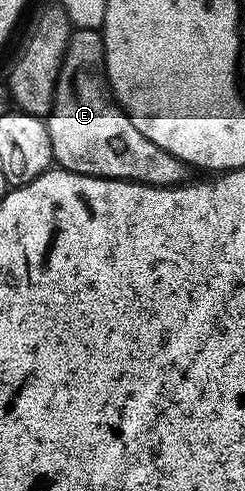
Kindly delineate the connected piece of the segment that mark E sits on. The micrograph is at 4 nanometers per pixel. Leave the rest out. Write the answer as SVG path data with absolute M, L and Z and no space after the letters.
M76 29L70 34L47 124L54 162L62 169L93 175L98 172L97 165L118 165L125 172L124 180L159 187L184 185L190 180L190 166L144 137L115 100L105 69L104 36L100 30Z

